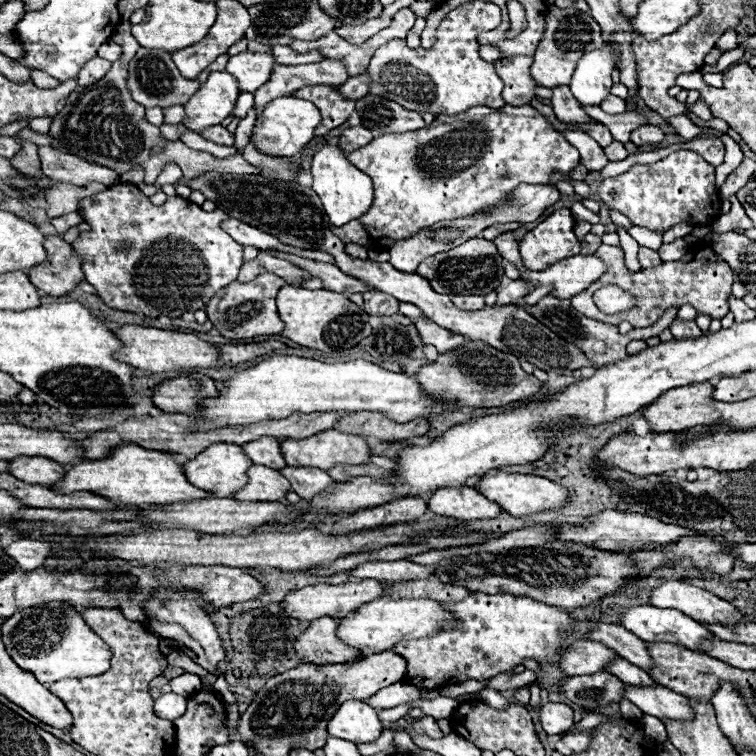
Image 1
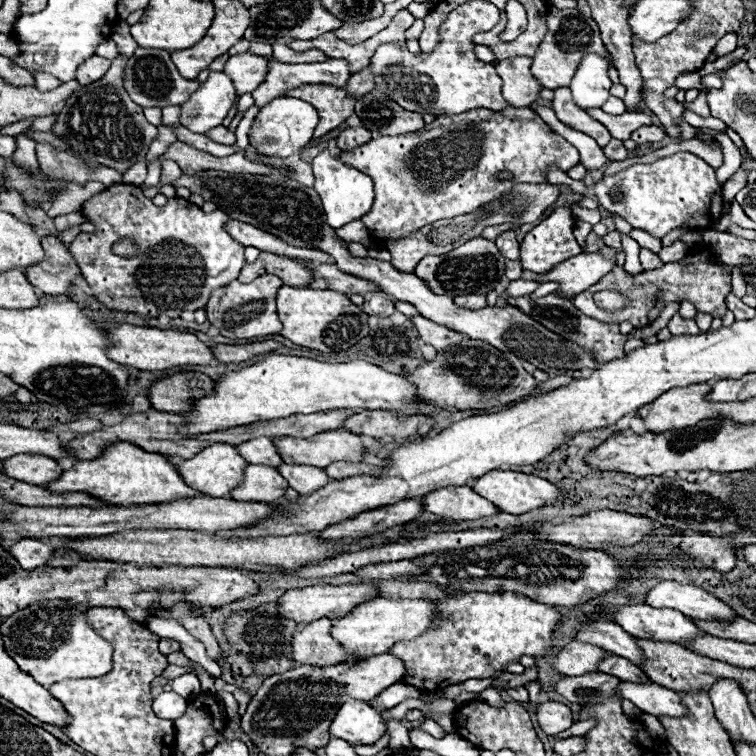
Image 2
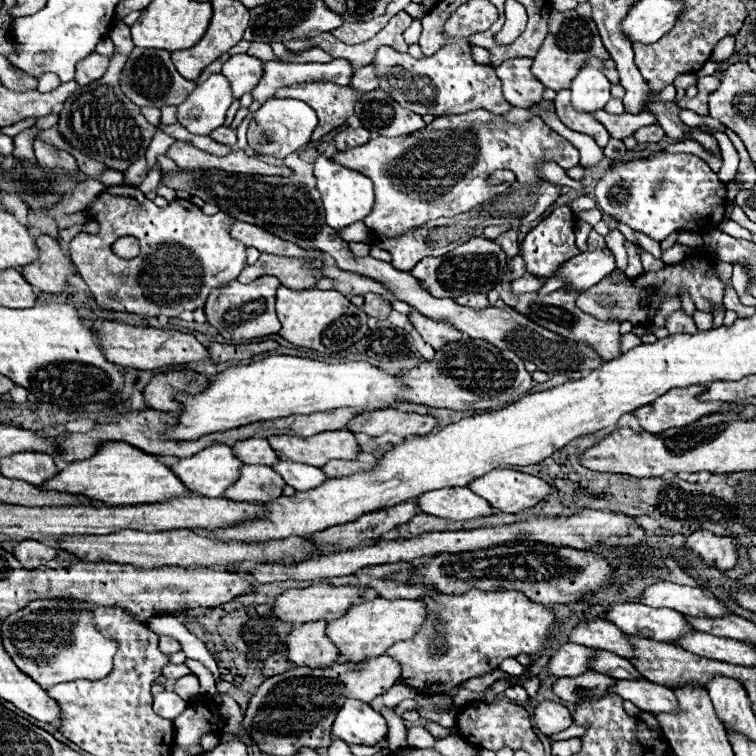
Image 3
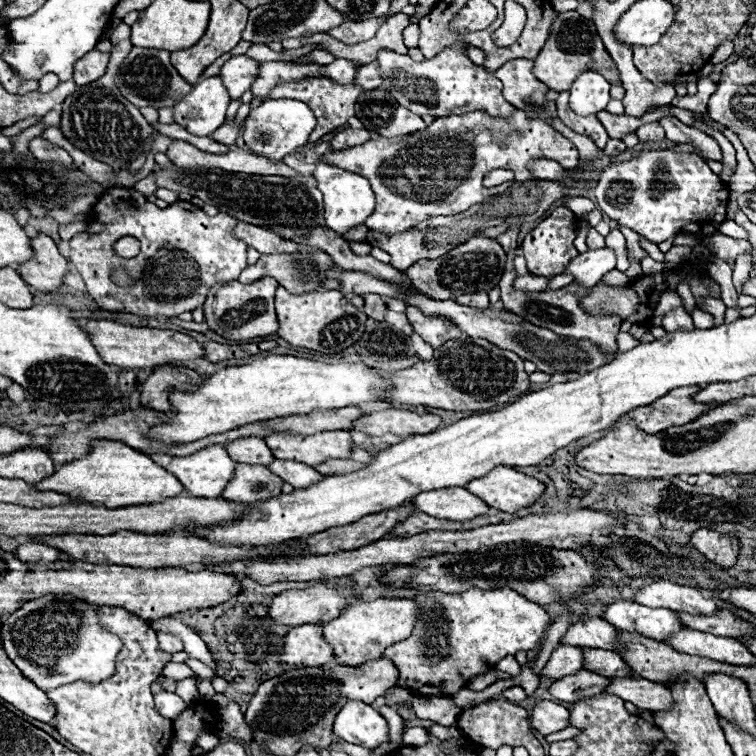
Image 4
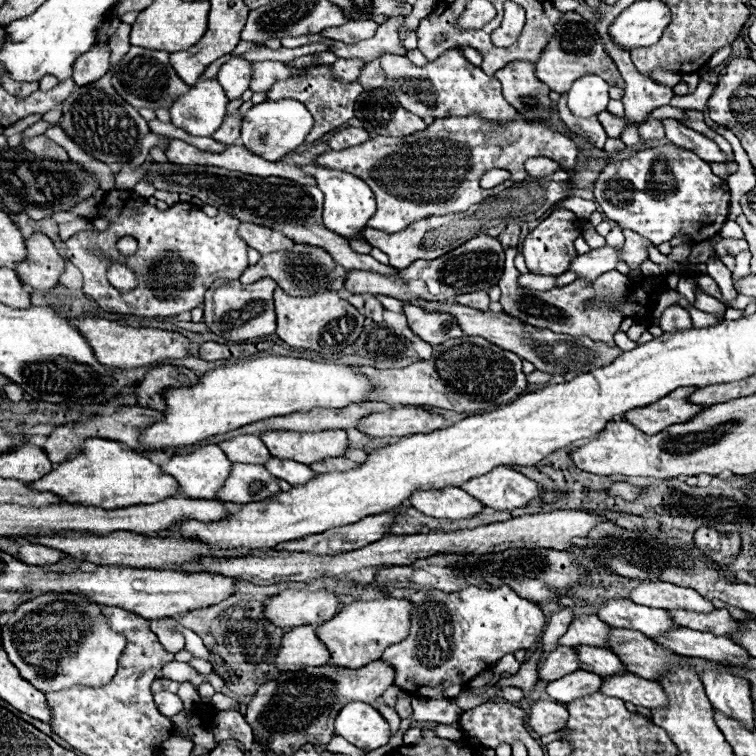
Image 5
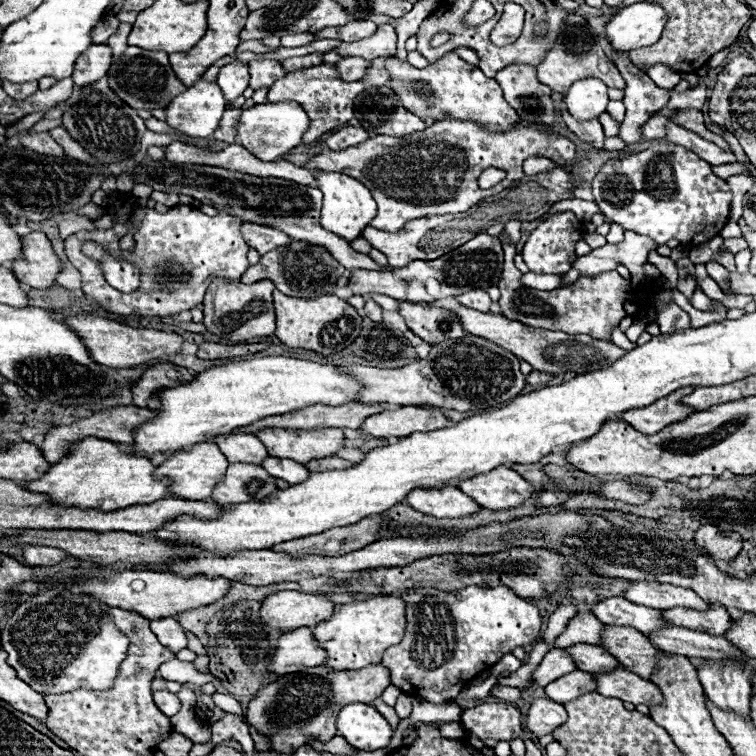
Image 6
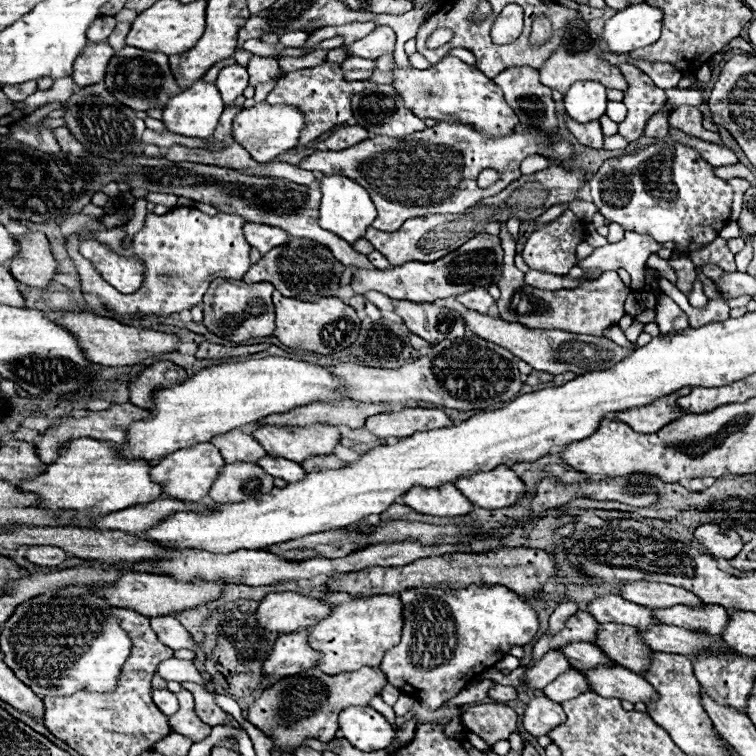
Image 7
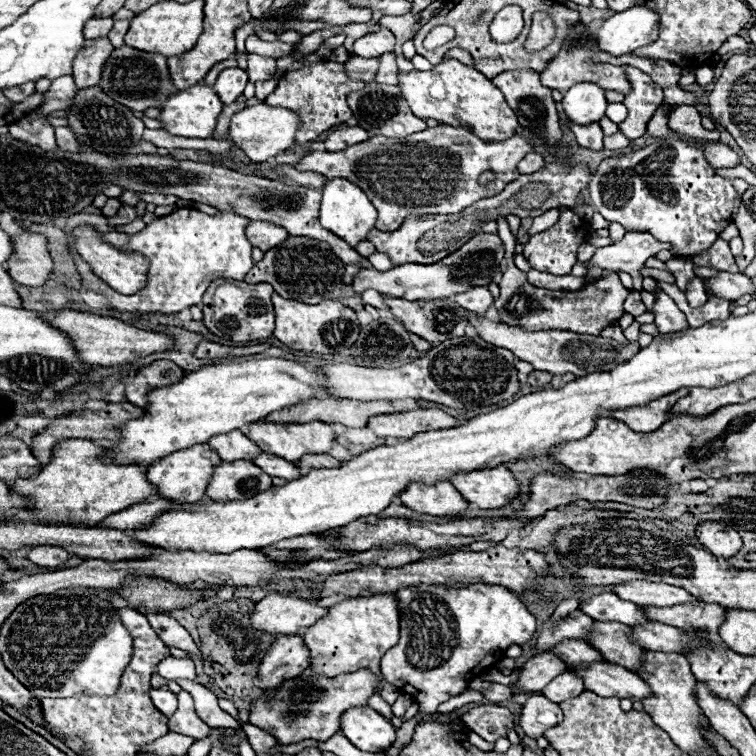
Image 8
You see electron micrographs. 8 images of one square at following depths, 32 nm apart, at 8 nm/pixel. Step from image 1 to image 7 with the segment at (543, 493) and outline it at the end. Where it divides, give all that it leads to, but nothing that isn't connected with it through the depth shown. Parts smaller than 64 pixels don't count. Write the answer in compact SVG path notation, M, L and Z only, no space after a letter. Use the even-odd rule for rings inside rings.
M504 464L490 472L478 472L468 478L458 478L456 488L478 508L486 510L508 508L528 496L528 486Z

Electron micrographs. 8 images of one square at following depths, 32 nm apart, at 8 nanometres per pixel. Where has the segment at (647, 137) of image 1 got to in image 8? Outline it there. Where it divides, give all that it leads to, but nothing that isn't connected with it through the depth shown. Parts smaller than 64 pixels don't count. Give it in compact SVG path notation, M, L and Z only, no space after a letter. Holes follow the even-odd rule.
M662 108L662 110L656 110L656 114L650 118L648 122L648 128L646 128L646 134L648 136L654 136L654 138L664 138L670 134L670 128L668 128L668 112Z

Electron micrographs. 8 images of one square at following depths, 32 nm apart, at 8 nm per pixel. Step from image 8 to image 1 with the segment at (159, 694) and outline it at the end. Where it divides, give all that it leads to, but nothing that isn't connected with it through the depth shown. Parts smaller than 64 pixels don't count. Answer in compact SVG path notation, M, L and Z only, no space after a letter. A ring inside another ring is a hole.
M168 692L168 694L162 694L156 704L154 704L154 710L160 718L166 718L166 720L176 720L180 718L180 714L186 712L186 698L184 696L178 696L174 692Z

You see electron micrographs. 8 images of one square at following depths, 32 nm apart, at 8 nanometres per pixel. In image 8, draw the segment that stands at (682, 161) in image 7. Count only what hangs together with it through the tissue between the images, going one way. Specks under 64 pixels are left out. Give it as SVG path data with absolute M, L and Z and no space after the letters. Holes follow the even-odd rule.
M662 138L626 156L606 158L592 176L590 196L608 222L618 222L628 232L648 232L670 242L674 258L690 258L708 250L730 224L736 190L728 178L716 176L698 146Z

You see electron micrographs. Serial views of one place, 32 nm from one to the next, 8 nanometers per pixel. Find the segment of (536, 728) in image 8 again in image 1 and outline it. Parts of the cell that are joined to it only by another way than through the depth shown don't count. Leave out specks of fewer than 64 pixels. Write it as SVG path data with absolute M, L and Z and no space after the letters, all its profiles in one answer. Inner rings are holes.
M546 702L538 712L538 720L546 734L564 734L574 724L574 710L566 704Z

